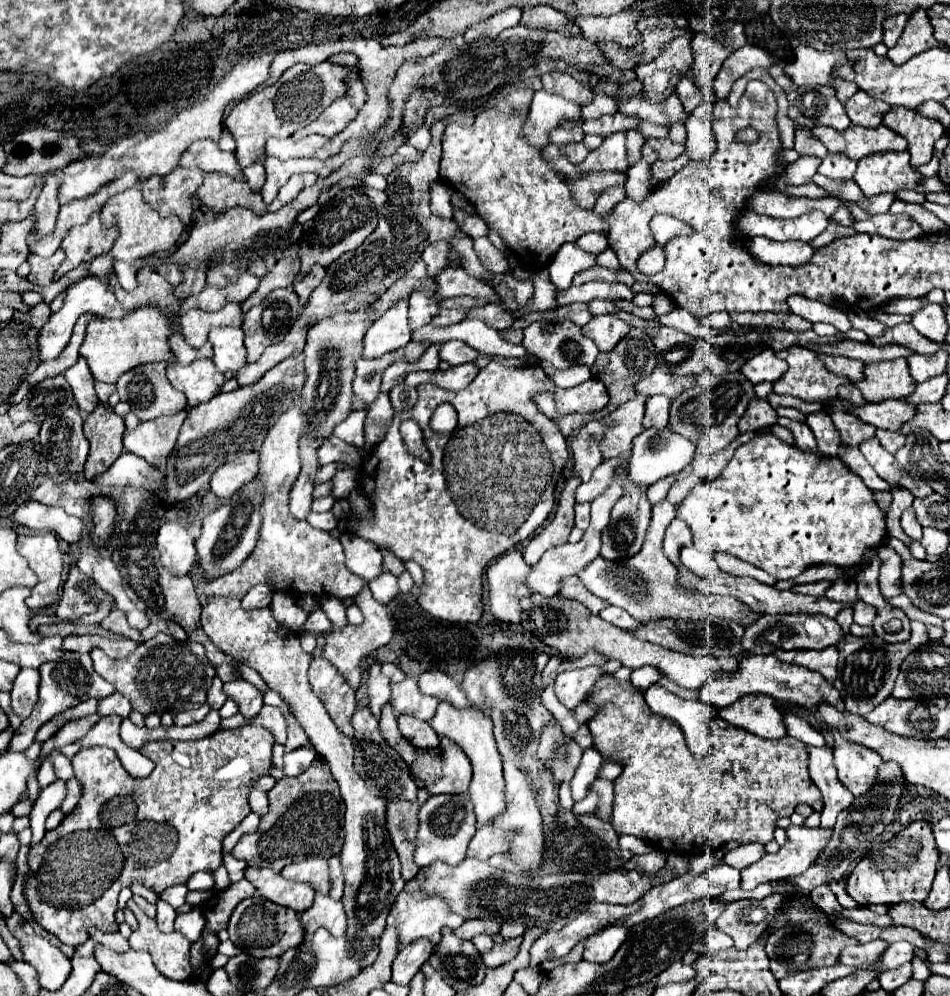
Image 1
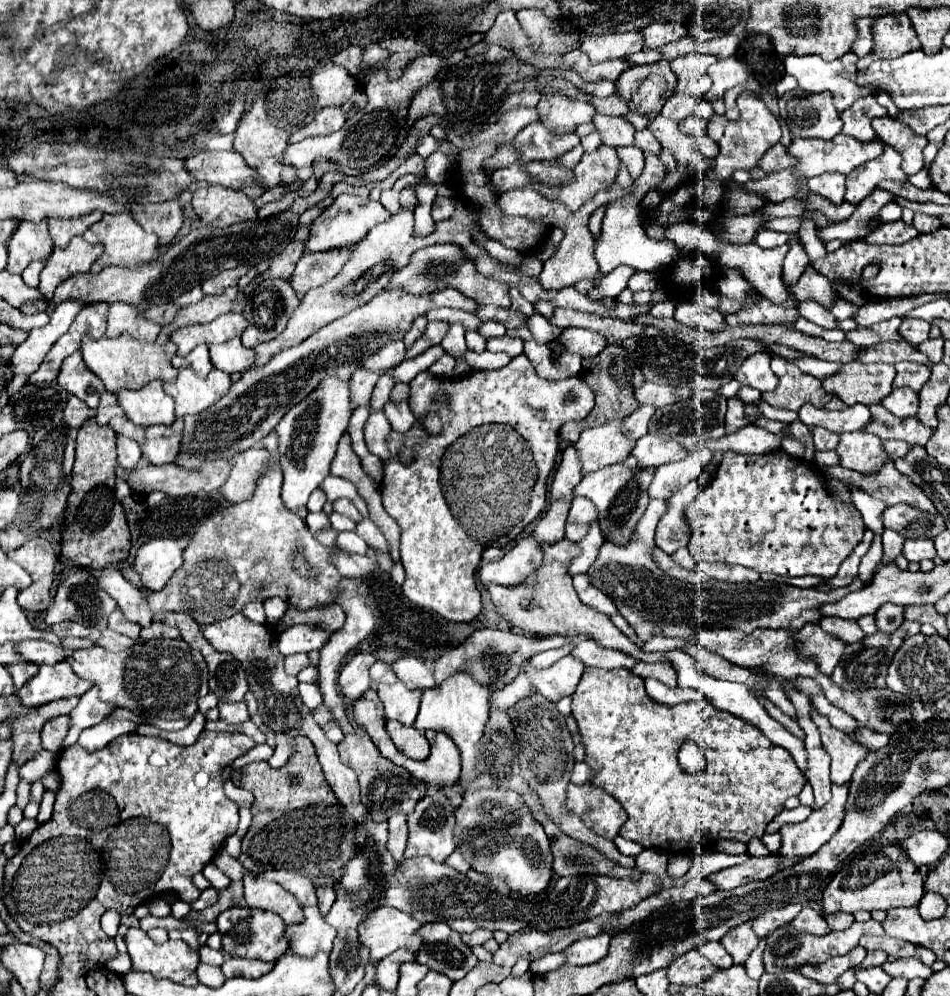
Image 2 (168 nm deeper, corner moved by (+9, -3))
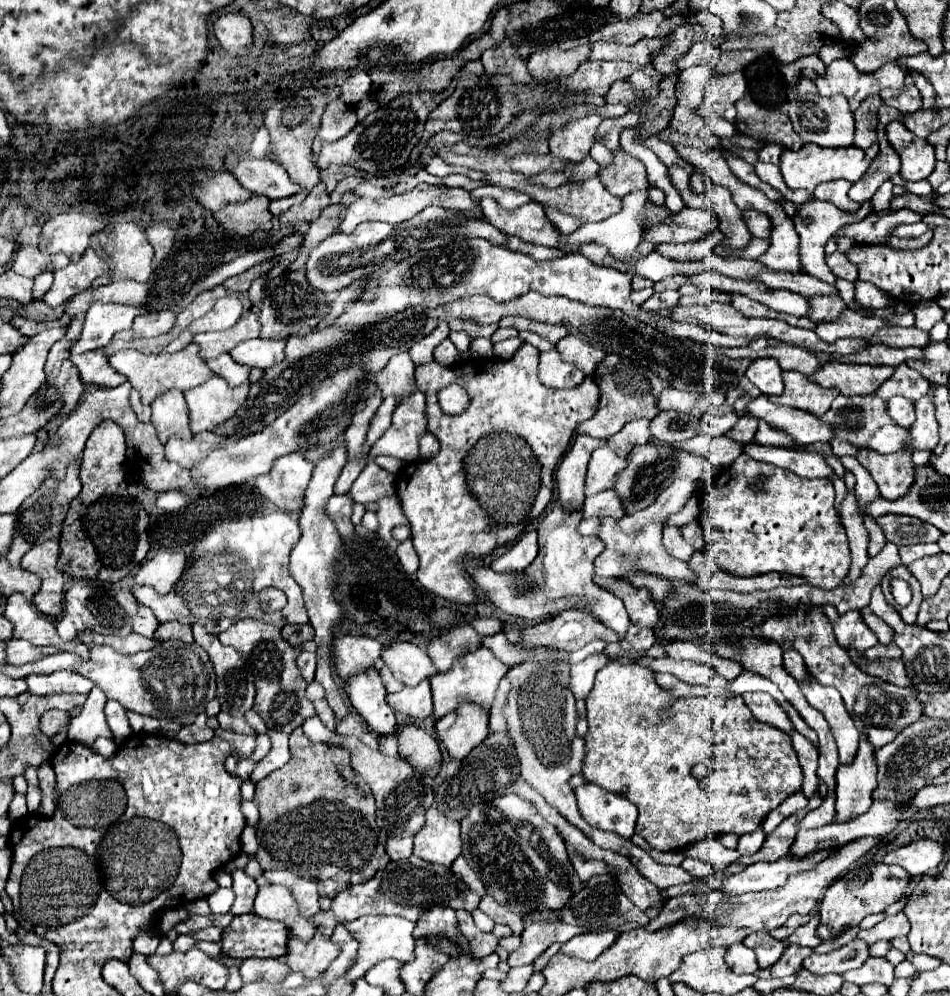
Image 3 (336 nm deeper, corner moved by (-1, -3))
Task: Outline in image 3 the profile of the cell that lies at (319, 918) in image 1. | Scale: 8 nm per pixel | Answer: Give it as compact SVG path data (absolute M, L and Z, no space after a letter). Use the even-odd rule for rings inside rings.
M317 931L309 941L299 941L297 937L289 937L287 949L289 951L285 955L285 961L291 967L291 971L301 971L309 979L313 979L323 971L327 971L331 961L339 955L341 945L325 937L323 931Z

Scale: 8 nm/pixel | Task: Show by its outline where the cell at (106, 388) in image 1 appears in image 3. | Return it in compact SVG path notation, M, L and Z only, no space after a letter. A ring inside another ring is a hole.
M135 389L131 391L131 397L129 397L129 401L131 401L131 409L135 411L137 419L139 419L139 421L143 421L143 423L147 423L147 421L149 421L149 417L151 417L151 407L141 403L141 399L139 399L139 393L137 393Z

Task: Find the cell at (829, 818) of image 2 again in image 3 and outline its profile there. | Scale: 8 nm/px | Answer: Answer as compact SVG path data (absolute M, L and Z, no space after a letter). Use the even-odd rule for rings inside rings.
M861 735L861 747L851 765L841 765L837 769L835 783L835 819L837 823L845 823L847 819L855 819L855 815L863 815L867 807L871 807L871 793L877 787L877 765L873 759L873 747Z

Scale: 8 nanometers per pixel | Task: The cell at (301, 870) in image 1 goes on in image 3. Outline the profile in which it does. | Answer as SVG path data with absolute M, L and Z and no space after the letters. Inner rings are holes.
M277 869L277 871L265 871L263 877L269 883L277 883L277 885L285 885L293 897L299 903L299 911L303 917L313 917L321 911L319 907L319 891L317 891L317 883L313 879L305 879L295 875L293 871L287 869Z

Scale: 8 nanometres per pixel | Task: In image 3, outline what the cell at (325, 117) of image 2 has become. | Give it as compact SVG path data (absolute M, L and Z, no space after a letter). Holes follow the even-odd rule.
M339 99L331 101L323 113L313 147L319 147L321 141L337 141L337 139L345 137L355 125L357 125L357 115L355 115L353 107L345 105Z

